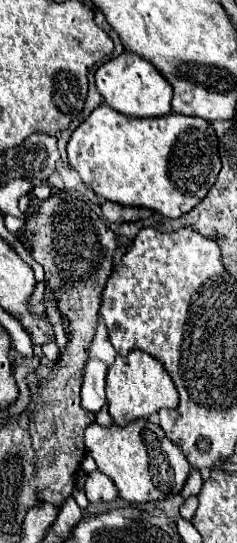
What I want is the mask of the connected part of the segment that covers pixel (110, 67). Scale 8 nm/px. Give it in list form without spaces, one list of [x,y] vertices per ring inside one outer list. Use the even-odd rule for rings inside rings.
[[[122,52],[118,58],[108,60],[96,70],[96,88],[104,96],[106,104],[120,114],[134,118],[154,118],[166,116],[172,112],[172,86],[164,80],[164,76],[144,58],[132,52]]]

